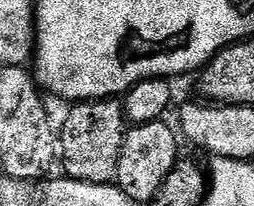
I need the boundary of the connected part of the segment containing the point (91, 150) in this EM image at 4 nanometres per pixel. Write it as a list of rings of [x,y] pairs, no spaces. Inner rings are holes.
[[[119,98],[80,101],[58,127],[58,155],[64,159],[63,174],[87,183],[112,183],[118,173],[118,157],[122,157],[122,141],[126,130],[124,105]]]

